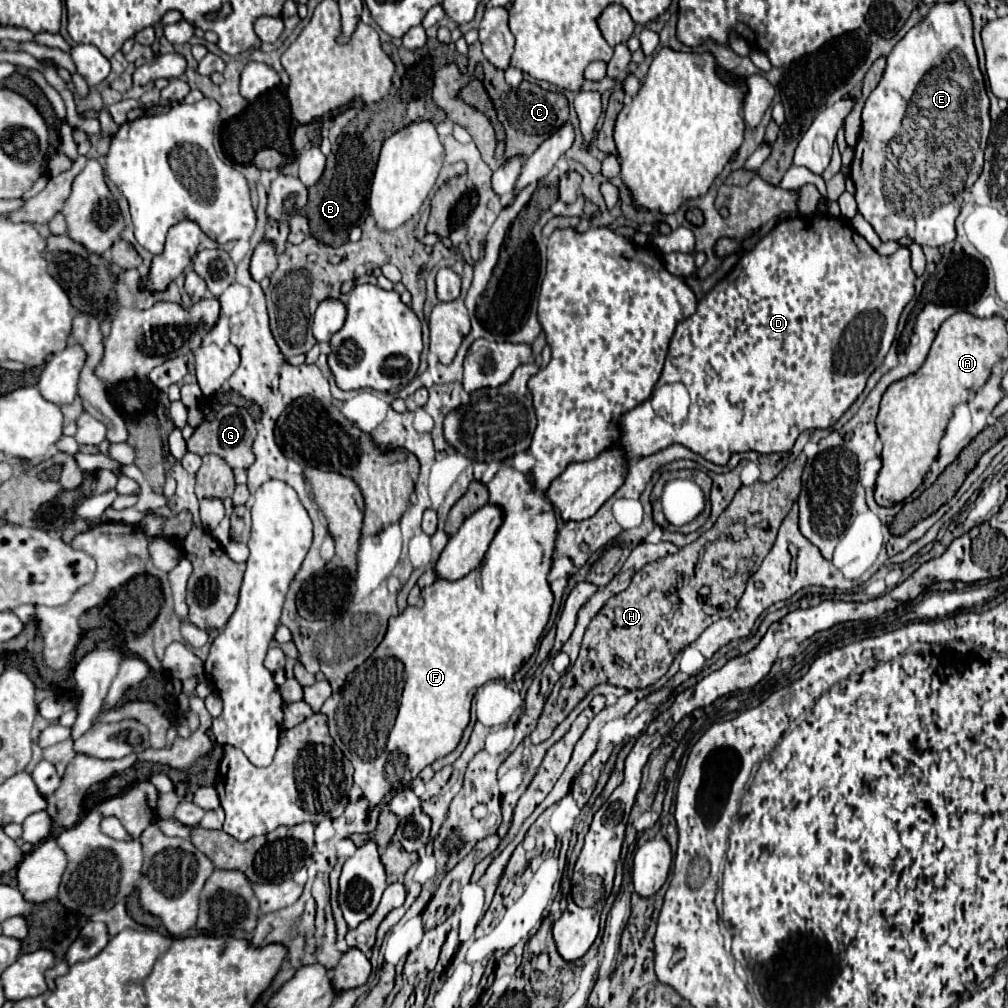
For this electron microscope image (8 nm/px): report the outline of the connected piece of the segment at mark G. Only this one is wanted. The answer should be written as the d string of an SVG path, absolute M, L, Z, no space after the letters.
M226 404L214 420L210 422L202 422L192 438L188 440L188 450L198 454L198 456L206 456L206 454L218 454L222 456L234 470L236 468L248 468L254 462L254 452L252 452L252 444L256 440L256 428L254 428L254 420L248 414L246 408L238 408L234 404Z

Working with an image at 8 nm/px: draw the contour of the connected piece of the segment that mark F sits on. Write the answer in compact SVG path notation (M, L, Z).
M510 472L510 474L496 474L496 478L488 484L488 490L490 490L490 498L502 498L502 526L498 528L482 564L472 570L468 576L456 580L456 582L448 582L448 580L436 580L432 586L426 586L422 588L422 604L420 606L408 606L400 616L396 618L390 618L388 622L388 630L386 630L386 636L384 640L380 642L380 646L374 650L374 654L358 668L358 672L352 674L352 678L348 678L348 684L344 684L342 688L342 700L340 700L340 708L336 710L338 714L338 734L340 734L340 740L342 740L342 746L340 750L344 752L344 756L352 762L354 766L354 784L360 786L362 790L362 796L368 800L370 808L378 806L382 802L382 798L386 794L390 794L394 788L400 788L400 786L408 786L410 780L414 780L428 764L432 764L434 760L438 758L444 758L446 754L454 752L456 746L460 744L462 740L462 734L464 734L464 728L468 726L468 720L470 720L470 702L472 702L472 696L474 692L488 680L512 680L512 676L522 668L524 662L530 660L530 656L534 654L536 650L536 644L548 624L548 618L550 618L550 608L552 608L552 590L548 586L548 570L550 570L550 564L552 564L552 552L554 552L554 542L556 542L556 514L552 510L552 504L544 498L542 492L534 490L532 484L528 482L528 476L526 474L516 474L516 472Z

